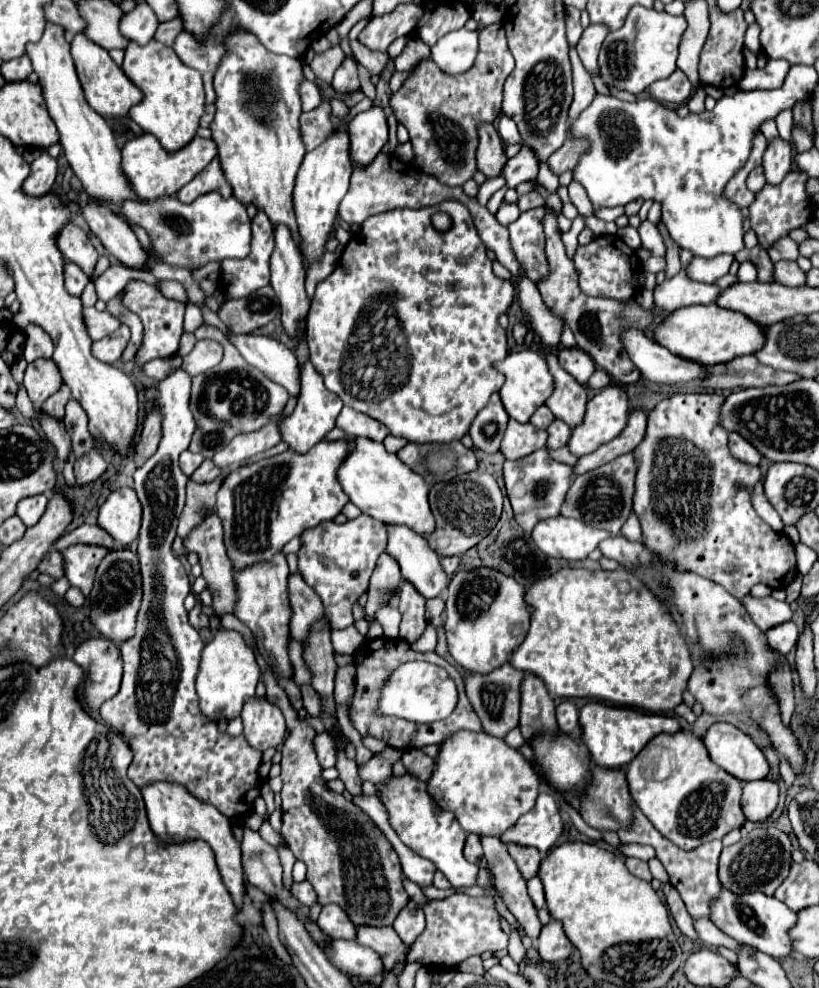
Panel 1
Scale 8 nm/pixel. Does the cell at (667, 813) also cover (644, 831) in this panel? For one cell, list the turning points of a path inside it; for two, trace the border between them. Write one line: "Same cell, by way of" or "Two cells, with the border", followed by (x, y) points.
Two cells, with the border (634, 806), (637, 806), (643, 812), (643, 815), (649, 819), (653, 827), (661, 835), (664, 835), (681, 849), (692, 851), (705, 843), (721, 840)

